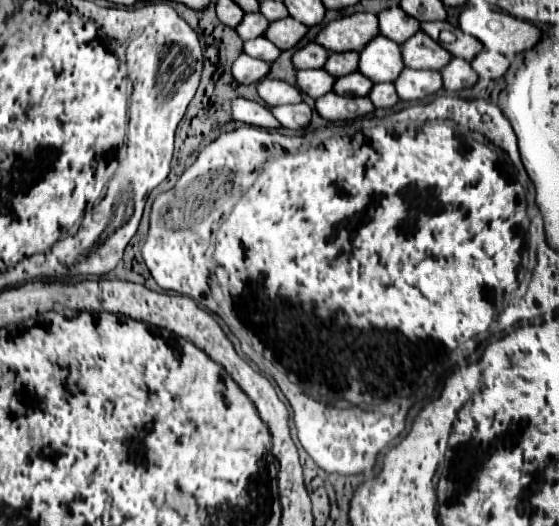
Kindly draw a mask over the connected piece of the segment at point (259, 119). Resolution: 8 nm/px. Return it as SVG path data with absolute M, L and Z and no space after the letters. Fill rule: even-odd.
M235 97L231 101L231 117L233 117L233 121L241 121L247 125L257 125L257 127L265 127L265 129L279 127L279 121L271 115L271 111L265 105L243 99L243 97Z

